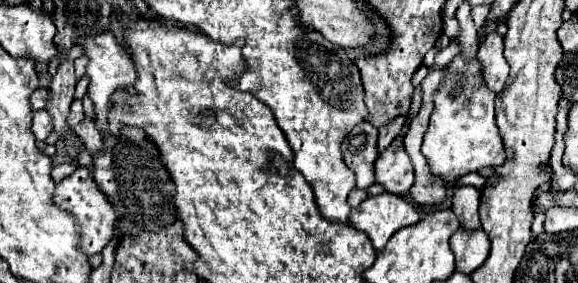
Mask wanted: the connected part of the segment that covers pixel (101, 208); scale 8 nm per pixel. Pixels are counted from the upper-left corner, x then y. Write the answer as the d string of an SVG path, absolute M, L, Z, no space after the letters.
M78 167L70 177L62 179L56 189L54 189L54 197L52 197L54 205L58 205L60 209L68 211L76 217L78 225L80 225L80 249L86 255L94 255L100 253L108 241L114 235L114 223L116 223L116 213L110 207L108 197L102 193L102 189L96 185L96 181L92 179L90 171L86 167Z

